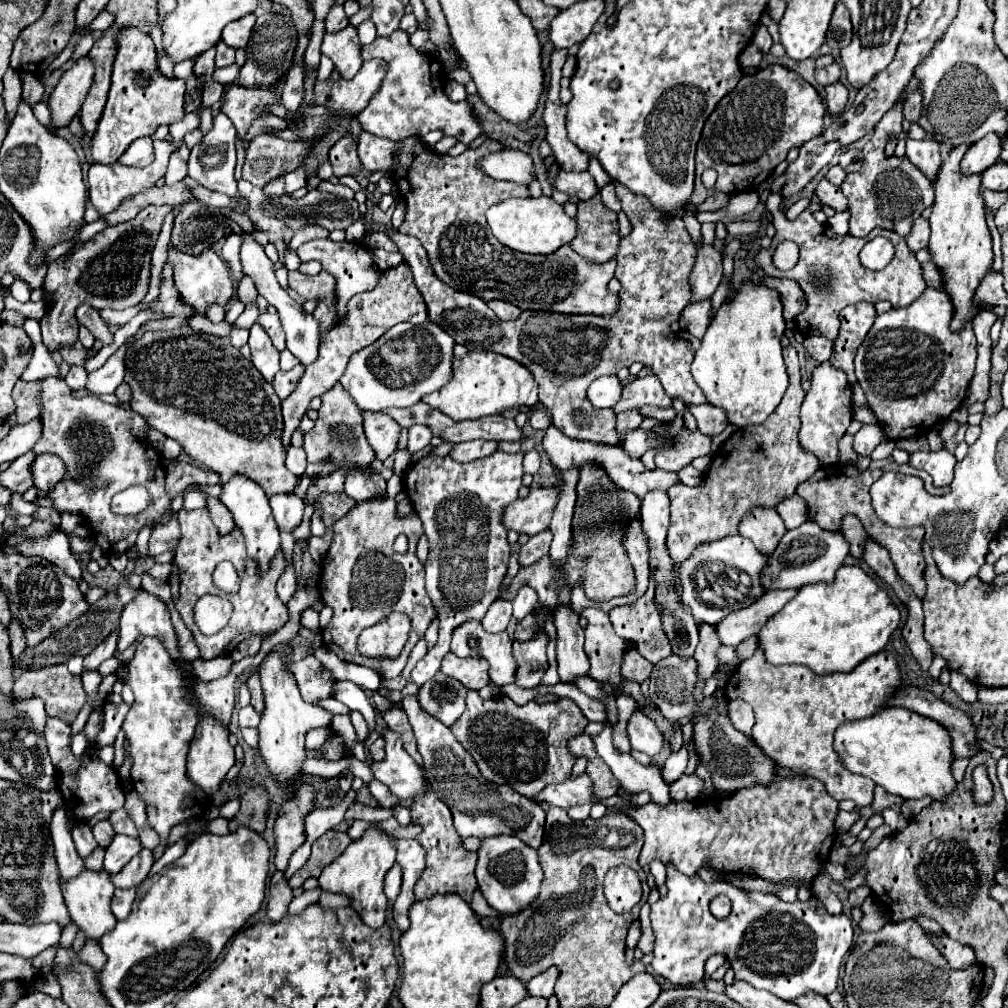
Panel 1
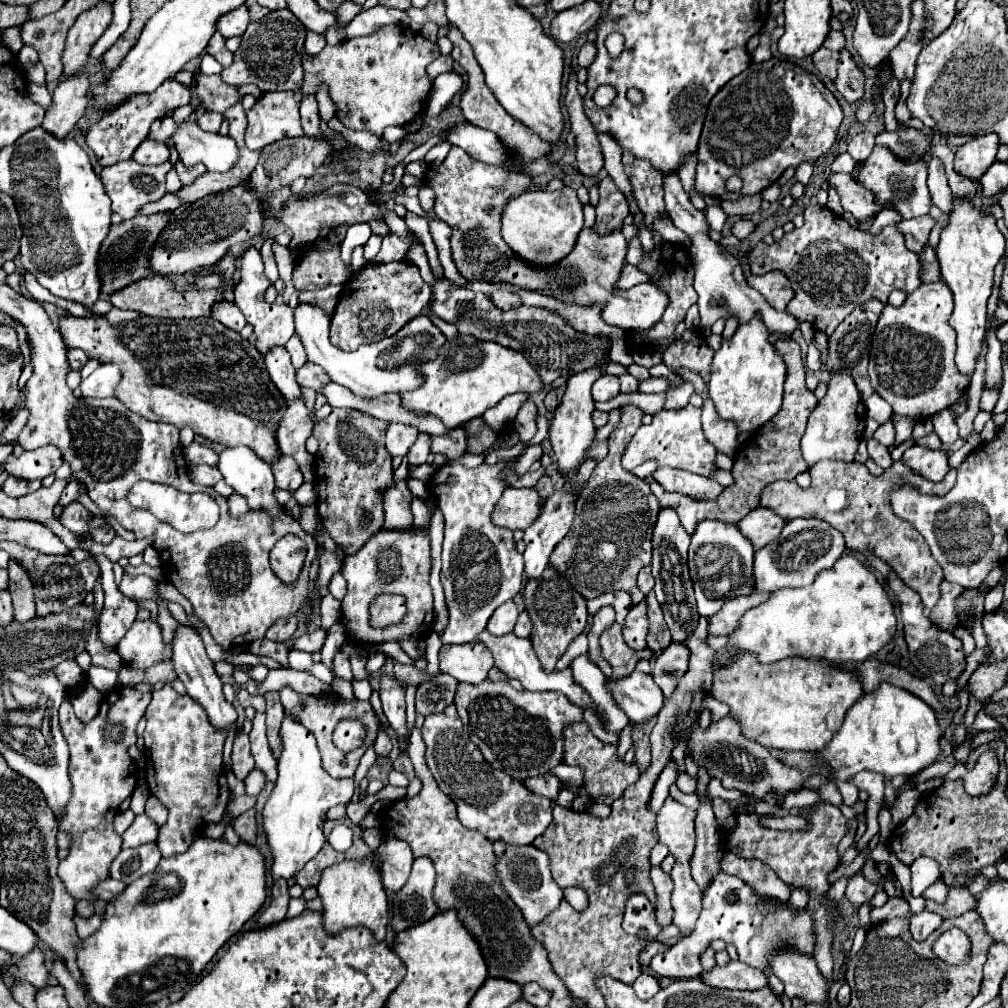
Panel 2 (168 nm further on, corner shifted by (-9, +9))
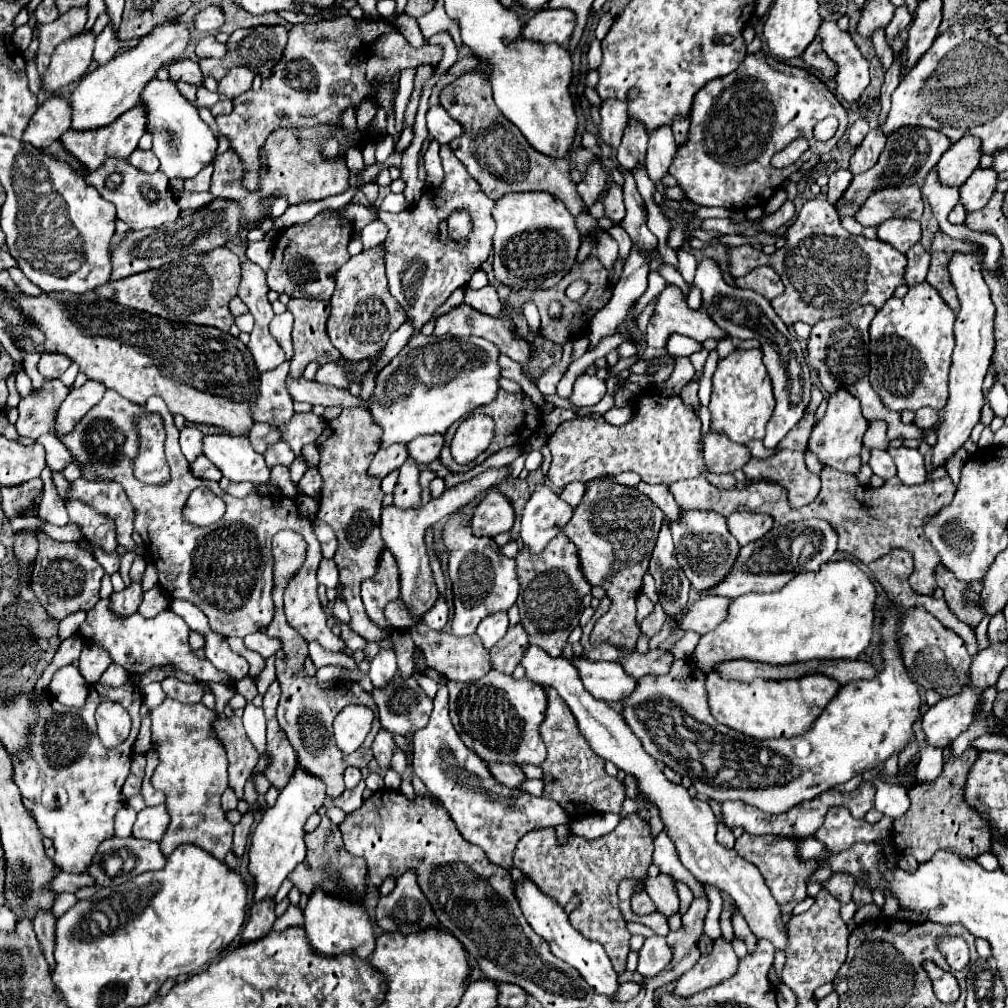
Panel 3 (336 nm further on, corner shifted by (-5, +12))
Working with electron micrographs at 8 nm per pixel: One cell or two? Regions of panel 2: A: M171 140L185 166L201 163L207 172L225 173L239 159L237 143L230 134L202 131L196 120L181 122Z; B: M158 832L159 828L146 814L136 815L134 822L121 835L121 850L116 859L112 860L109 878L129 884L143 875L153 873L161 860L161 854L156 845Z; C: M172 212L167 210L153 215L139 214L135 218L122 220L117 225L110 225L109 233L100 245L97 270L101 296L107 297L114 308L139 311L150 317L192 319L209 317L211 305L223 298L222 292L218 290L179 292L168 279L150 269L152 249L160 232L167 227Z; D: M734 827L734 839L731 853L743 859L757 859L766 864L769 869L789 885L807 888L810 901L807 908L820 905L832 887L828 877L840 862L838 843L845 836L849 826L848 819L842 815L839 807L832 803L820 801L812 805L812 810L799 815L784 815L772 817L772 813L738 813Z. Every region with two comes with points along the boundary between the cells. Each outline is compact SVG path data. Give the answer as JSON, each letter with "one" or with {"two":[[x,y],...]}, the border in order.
{"A":"one","B":{"two":[[155,842],[145,842],[138,846],[121,850]]},"C":{"two":[[157,276],[137,280],[106,296]]},"D":{"two":[[798,815],[806,826],[793,830],[766,826],[761,821],[771,817]]}}

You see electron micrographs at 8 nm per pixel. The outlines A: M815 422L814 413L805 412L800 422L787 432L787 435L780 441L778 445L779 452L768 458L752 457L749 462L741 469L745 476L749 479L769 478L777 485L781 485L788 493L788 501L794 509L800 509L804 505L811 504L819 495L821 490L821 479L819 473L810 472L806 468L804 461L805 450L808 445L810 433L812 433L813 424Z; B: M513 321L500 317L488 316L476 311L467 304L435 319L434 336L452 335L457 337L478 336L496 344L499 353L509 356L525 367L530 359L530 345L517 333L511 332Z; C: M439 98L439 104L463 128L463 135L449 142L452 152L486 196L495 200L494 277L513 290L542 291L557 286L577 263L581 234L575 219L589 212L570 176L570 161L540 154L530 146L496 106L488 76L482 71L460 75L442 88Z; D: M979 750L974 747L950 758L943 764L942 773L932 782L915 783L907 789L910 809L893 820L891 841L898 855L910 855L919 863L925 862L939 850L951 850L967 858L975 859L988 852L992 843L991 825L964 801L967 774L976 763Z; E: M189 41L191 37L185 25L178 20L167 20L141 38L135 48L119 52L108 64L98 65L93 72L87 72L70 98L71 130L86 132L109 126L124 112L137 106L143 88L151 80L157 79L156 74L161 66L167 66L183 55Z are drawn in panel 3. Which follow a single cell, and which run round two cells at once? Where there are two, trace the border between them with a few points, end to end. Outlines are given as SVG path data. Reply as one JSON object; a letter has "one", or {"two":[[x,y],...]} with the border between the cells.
{"A":"one","B":"one","C":{"two":[[495,201],[502,195],[510,192],[542,190],[558,198],[574,219]]},"D":"one","E":"one"}

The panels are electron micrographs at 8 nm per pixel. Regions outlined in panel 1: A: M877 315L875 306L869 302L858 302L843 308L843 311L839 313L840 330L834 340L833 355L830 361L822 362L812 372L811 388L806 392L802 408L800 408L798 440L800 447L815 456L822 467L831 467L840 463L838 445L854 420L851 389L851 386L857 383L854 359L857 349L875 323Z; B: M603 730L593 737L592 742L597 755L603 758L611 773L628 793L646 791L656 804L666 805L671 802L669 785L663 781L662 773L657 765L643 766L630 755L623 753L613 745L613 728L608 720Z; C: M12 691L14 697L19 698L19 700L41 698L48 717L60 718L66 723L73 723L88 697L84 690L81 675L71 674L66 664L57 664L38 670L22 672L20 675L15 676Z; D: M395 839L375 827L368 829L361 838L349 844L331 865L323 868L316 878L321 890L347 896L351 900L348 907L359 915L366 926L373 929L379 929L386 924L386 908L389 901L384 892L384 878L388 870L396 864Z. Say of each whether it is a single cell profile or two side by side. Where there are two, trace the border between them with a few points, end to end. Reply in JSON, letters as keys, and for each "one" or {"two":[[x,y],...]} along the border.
{"A":{"two":[[830,361],[833,366],[844,373],[850,386]]},"B":"one","C":"one","D":"one"}

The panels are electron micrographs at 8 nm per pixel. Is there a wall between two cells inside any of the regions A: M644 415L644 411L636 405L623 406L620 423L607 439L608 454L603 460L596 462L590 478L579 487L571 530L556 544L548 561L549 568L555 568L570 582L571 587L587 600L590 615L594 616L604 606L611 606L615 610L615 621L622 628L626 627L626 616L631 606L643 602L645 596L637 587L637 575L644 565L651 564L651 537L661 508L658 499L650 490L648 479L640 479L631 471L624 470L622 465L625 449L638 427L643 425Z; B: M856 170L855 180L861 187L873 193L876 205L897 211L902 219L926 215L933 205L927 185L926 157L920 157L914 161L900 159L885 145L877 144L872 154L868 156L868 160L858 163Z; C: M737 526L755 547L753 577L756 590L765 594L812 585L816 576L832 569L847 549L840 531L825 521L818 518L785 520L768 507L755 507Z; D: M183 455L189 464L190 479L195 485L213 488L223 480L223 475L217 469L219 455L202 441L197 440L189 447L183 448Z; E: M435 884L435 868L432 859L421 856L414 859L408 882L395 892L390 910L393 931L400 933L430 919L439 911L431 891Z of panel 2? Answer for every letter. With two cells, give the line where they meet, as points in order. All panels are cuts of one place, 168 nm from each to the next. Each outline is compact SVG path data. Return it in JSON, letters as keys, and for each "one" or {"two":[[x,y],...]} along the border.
{"A":{"two":[[587,600],[604,592],[623,589],[630,595],[631,605]]},"B":"one","C":{"two":[[786,520],[776,538],[755,550]]},"D":{"two":[[189,466],[204,463],[216,467]]},"E":"one"}

